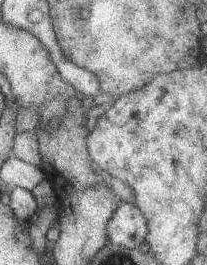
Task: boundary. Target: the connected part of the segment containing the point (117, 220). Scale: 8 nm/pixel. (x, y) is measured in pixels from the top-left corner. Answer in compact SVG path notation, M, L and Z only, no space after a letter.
M120 201L107 222L107 243L136 248L147 234L145 217L133 204Z

